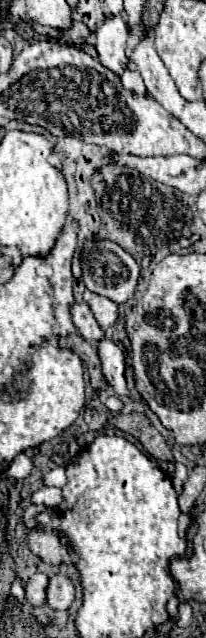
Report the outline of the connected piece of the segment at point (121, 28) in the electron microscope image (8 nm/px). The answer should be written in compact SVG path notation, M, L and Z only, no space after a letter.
M108 16L94 32L96 44L102 66L112 70L114 74L122 74L128 58L124 54L126 40L128 40L128 26L120 16Z

